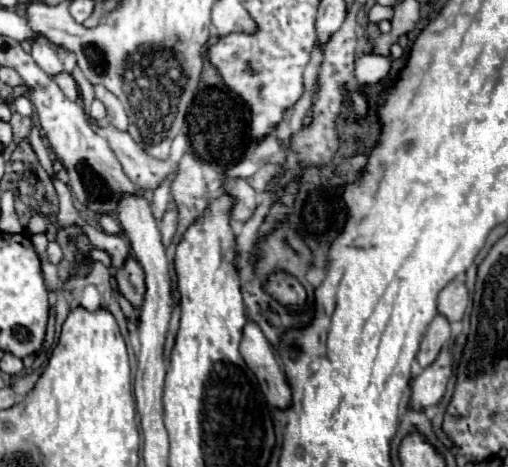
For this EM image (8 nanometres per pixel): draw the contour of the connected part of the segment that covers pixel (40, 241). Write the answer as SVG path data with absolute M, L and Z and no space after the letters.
M34 234L30 240L32 240L32 244L34 244L34 248L36 248L38 256L42 258L42 262L48 262L48 254L46 254L48 238L46 238L46 234Z

